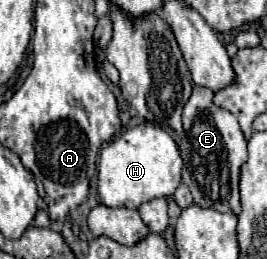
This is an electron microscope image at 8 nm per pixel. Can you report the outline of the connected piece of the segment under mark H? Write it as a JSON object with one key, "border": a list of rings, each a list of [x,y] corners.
{"border":[[[139,124],[117,134],[101,150],[99,158],[99,202],[111,208],[139,208],[143,202],[161,196],[173,196],[181,182],[183,158],[179,146],[163,128]]]}

